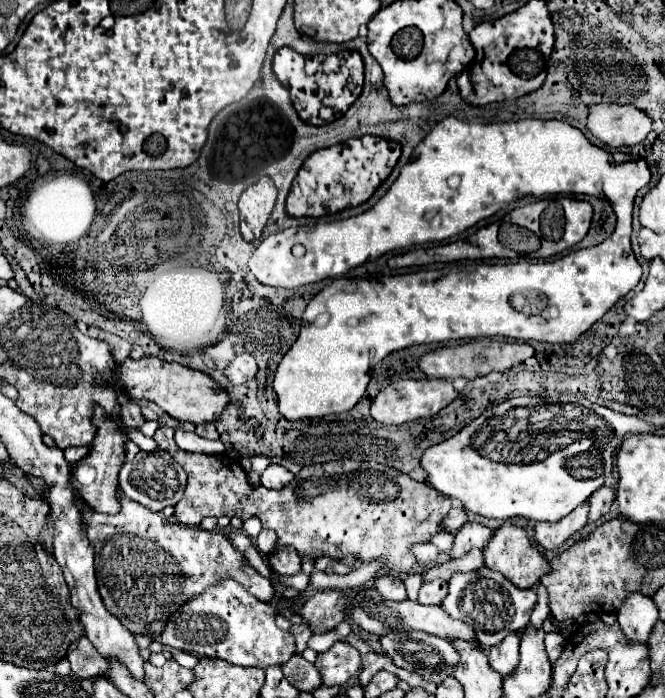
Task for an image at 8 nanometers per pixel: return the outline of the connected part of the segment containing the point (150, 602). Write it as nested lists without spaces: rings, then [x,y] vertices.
[[[78,497],[76,505],[88,523],[88,539],[96,551],[96,579],[102,601],[134,635],[160,637],[170,613],[204,593],[208,585],[224,579],[238,581],[264,603],[274,597],[272,583],[256,573],[222,533],[162,521],[162,513],[154,513],[126,497],[120,497],[122,509],[118,515],[92,513]]]

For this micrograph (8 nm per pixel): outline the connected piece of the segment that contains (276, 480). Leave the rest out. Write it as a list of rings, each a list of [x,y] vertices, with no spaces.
[[[270,465],[264,473],[262,473],[262,477],[260,477],[260,481],[262,481],[262,485],[266,487],[266,489],[282,489],[282,487],[286,487],[288,483],[292,483],[292,479],[294,479],[294,473],[290,473],[286,467],[282,467],[282,465]]]

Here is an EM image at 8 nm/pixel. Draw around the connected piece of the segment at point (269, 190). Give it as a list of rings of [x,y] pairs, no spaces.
[[[262,177],[256,185],[248,187],[240,195],[240,231],[246,241],[256,241],[262,235],[262,229],[272,213],[276,203],[276,187],[272,179]]]

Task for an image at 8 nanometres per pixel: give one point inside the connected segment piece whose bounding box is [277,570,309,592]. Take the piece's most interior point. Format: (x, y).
(300, 580)

